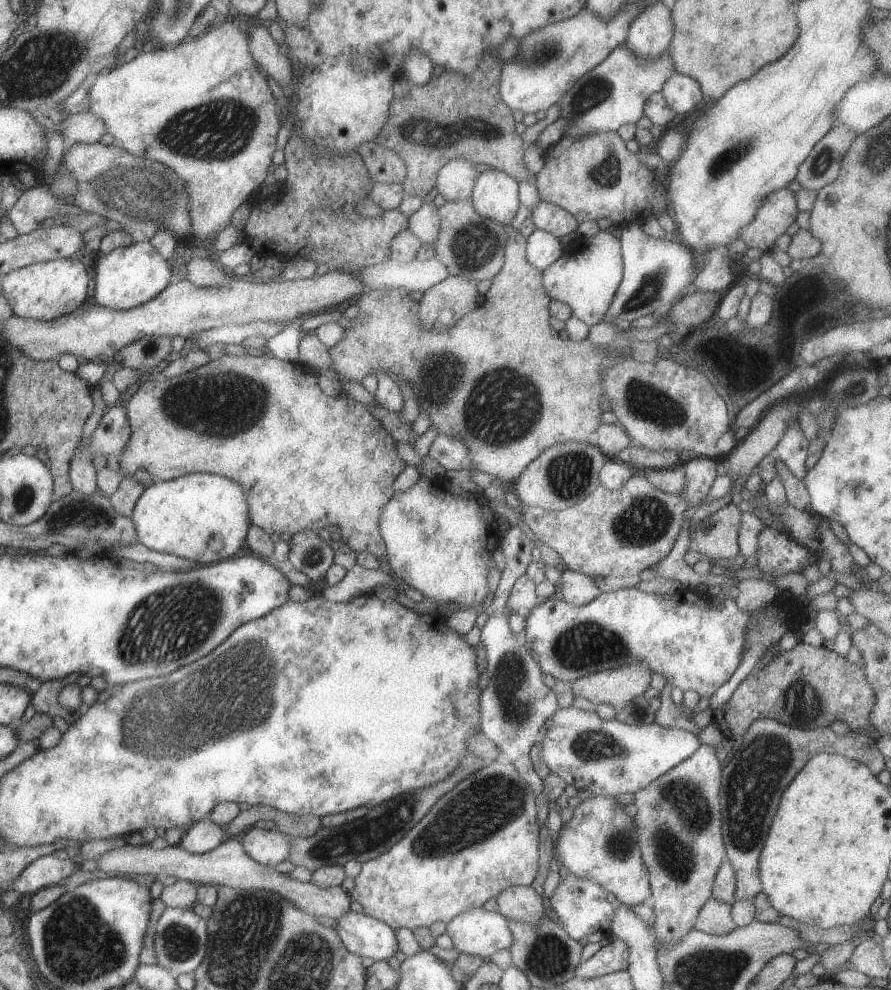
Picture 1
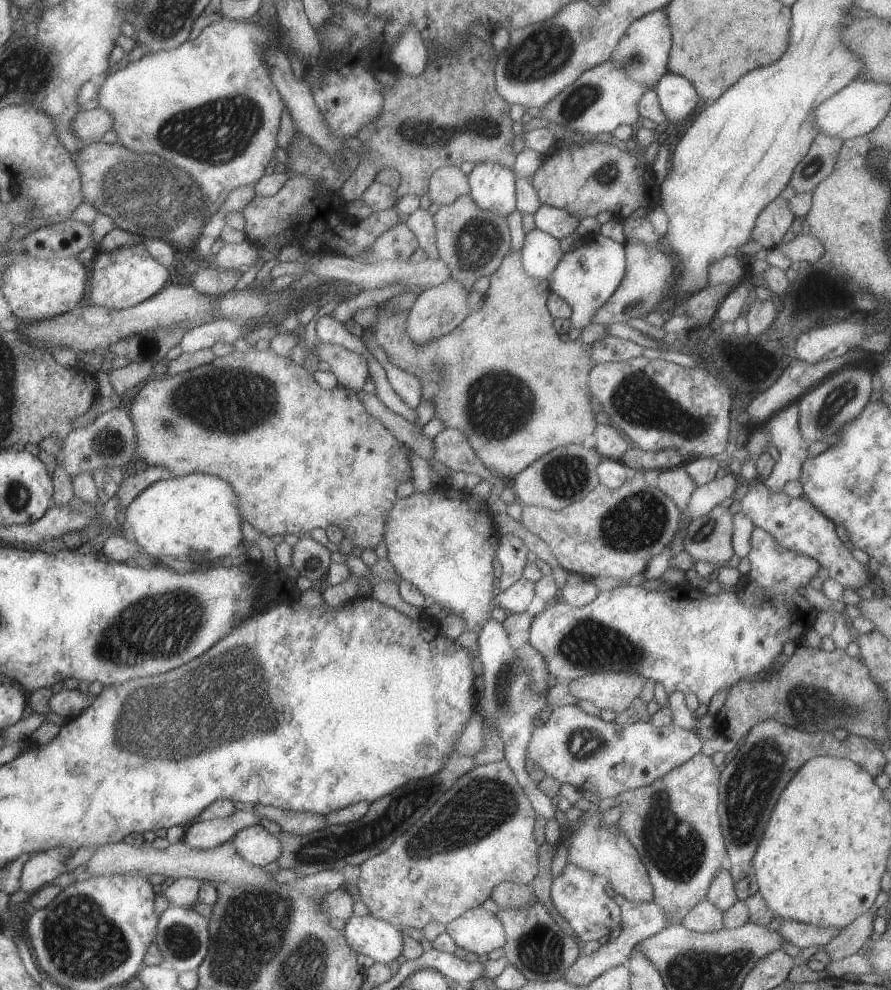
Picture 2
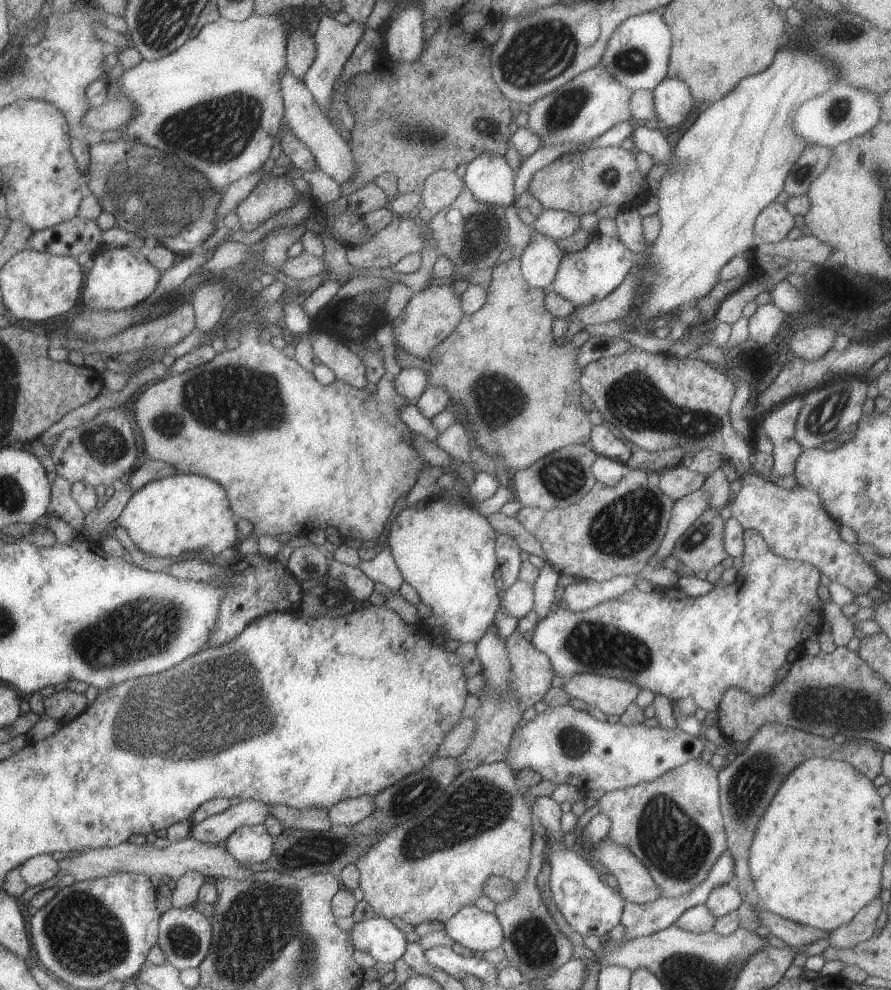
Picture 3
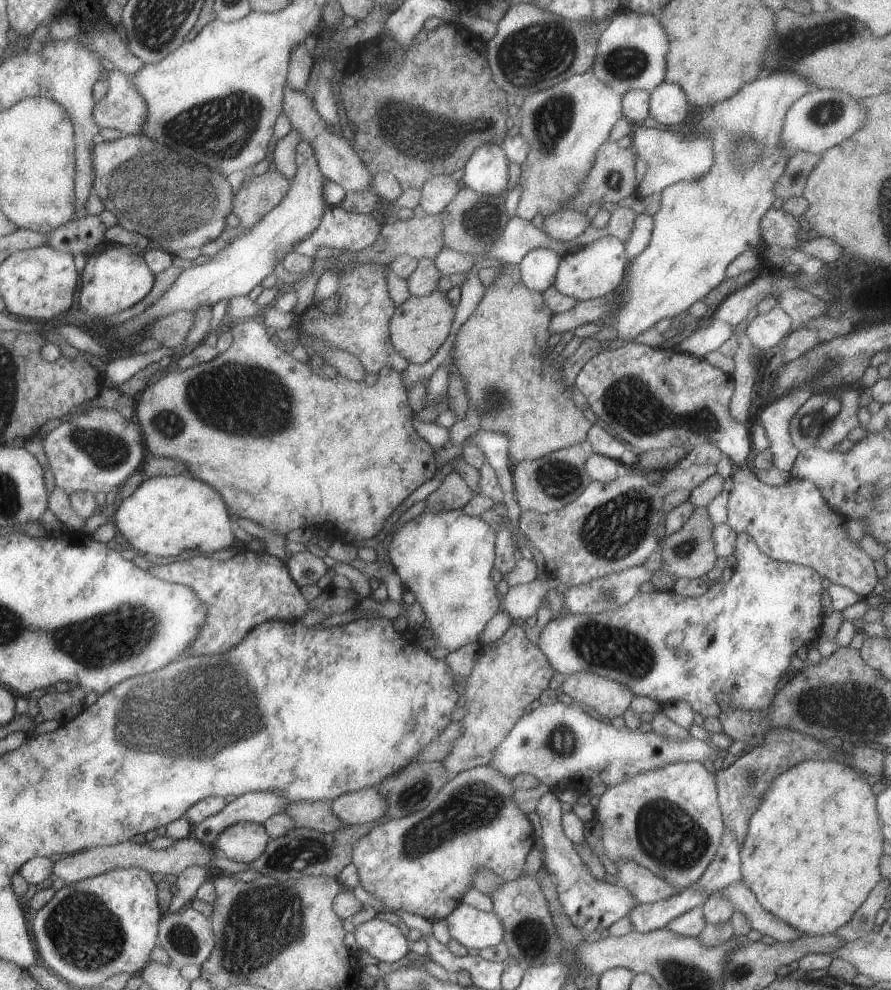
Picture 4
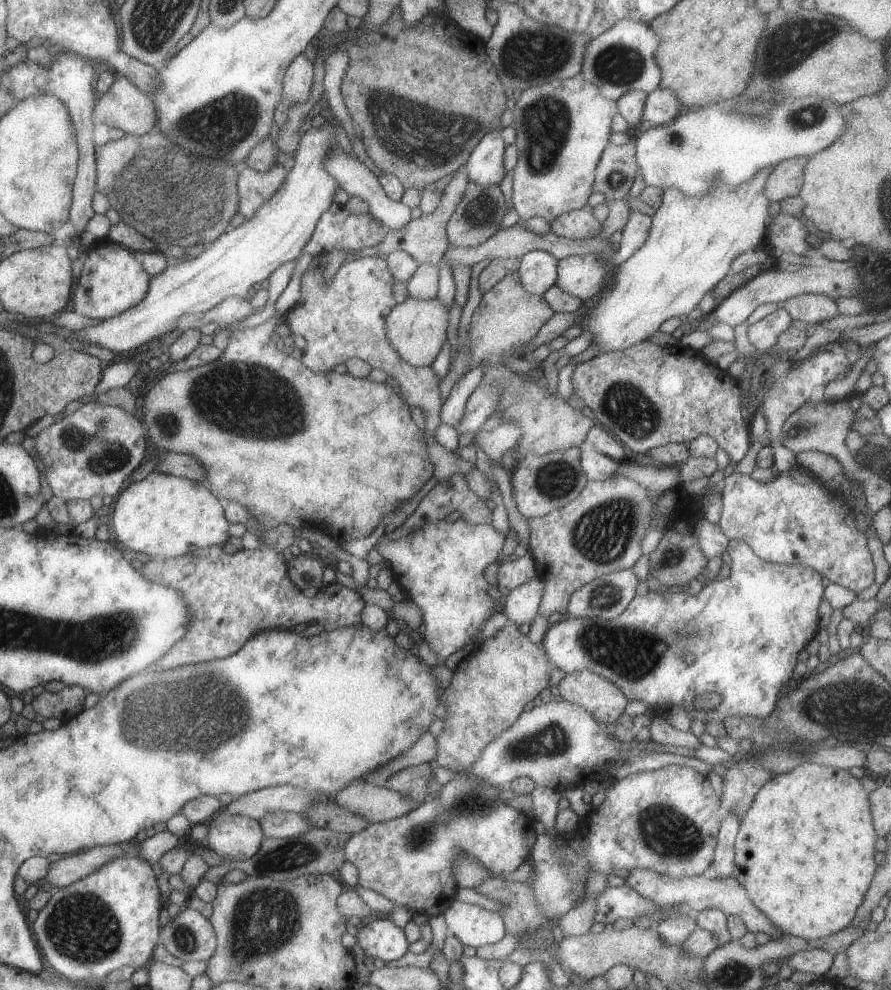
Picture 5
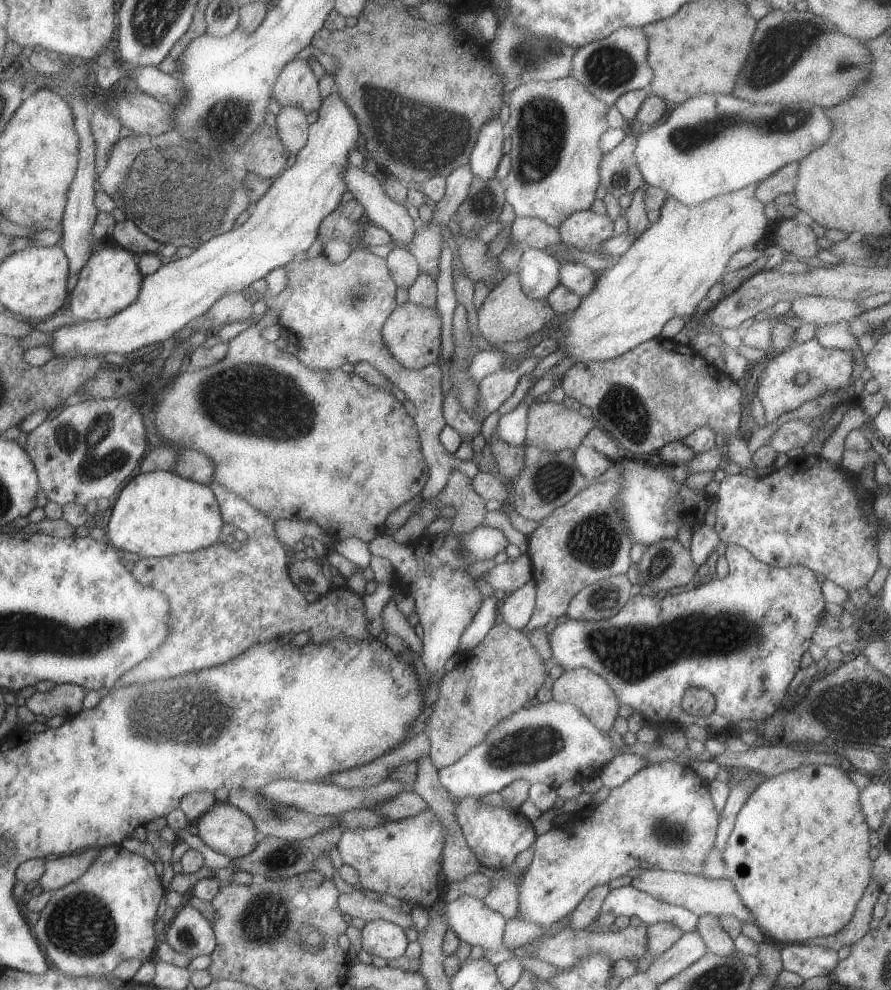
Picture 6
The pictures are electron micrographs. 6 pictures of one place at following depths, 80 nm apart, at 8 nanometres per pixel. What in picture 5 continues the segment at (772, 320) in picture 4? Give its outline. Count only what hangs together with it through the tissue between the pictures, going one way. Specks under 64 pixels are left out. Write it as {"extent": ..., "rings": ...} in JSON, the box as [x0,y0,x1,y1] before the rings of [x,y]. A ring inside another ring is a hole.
{"extent":[747,307,794,354],"rings":[[[777,307],[776,310],[747,327],[747,340],[758,354],[767,352],[769,348],[776,347],[777,336],[791,324],[794,323],[789,318],[787,311]]]}

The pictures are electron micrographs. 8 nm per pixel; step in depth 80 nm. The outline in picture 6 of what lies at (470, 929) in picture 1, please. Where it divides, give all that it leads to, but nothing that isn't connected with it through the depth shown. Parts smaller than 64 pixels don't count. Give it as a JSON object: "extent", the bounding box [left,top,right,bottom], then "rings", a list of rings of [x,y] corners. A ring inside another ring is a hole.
{"extent":[445,895,515,966],"rings":[[[468,895],[459,896],[456,900],[446,903],[445,914],[447,914],[448,927],[453,930],[458,941],[465,942],[470,947],[480,946],[483,949],[481,959],[487,959],[491,964],[497,966],[500,962],[515,957],[512,951],[503,947],[502,943],[506,919],[501,914],[487,908],[482,900]]]}

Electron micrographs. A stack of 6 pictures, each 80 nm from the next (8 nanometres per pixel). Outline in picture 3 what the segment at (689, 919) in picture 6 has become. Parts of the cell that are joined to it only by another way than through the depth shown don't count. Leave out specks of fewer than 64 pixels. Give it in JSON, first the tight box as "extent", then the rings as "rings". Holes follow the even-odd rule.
{"extent":[530,797,625,938],"rings":[[[534,797],[530,802],[530,809],[545,829],[545,840],[548,853],[548,860],[551,866],[549,888],[553,895],[554,903],[561,912],[567,924],[580,934],[596,936],[601,938],[607,934],[613,926],[620,924],[620,916],[625,900],[620,892],[614,892],[606,885],[602,873],[595,867],[584,861],[574,850],[563,850],[560,818],[561,810],[551,797]]]}

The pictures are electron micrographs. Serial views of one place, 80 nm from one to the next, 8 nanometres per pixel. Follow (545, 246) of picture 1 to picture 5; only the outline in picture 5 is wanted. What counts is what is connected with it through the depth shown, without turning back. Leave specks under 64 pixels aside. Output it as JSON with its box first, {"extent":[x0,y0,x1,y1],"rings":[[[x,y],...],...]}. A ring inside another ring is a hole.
{"extent":[518,250,558,295],"rings":[[[531,250],[521,256],[518,270],[519,281],[527,294],[542,295],[555,285],[558,260],[548,252]]]}

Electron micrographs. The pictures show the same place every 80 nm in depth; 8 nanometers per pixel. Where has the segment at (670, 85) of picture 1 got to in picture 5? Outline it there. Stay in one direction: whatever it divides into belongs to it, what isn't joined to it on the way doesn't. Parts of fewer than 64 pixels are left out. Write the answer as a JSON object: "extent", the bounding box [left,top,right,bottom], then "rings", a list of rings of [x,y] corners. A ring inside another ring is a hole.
{"extent":[641,87,683,126],"rings":[[[659,87],[647,93],[644,103],[641,121],[647,121],[651,126],[667,125],[679,114],[680,109],[683,110],[675,94]]]}

